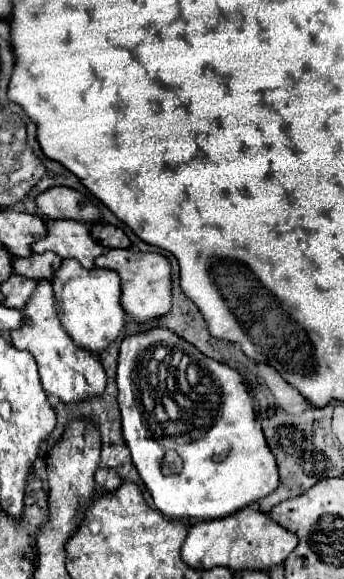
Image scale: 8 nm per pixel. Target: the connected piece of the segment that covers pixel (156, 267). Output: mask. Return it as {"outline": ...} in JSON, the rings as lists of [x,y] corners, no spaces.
{"outline":[[[109,250],[95,260],[97,268],[107,268],[121,278],[121,304],[129,316],[139,324],[161,318],[171,310],[171,264],[157,252],[135,252],[135,250]]]}

